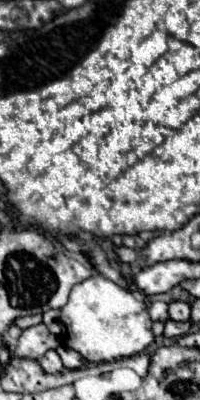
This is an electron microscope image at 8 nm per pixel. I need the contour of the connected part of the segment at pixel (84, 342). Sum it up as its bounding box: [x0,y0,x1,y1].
[60,273,154,363]

